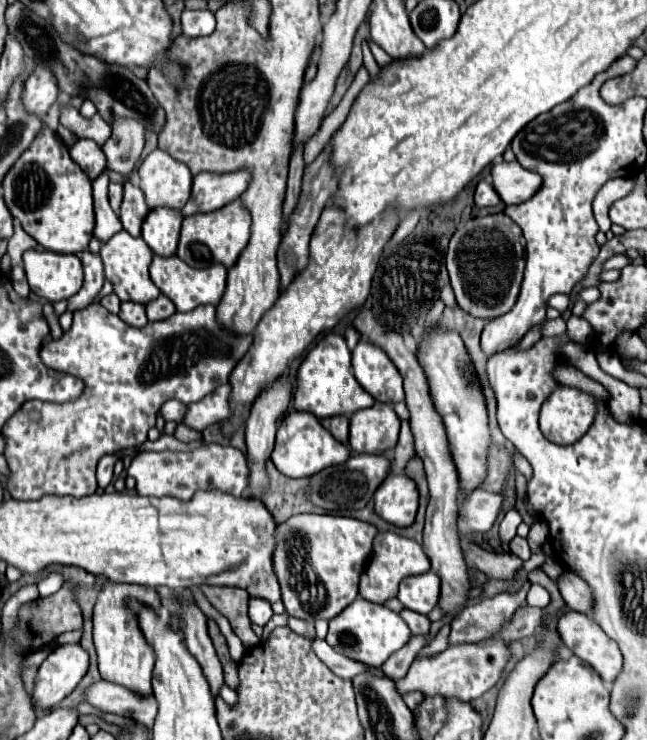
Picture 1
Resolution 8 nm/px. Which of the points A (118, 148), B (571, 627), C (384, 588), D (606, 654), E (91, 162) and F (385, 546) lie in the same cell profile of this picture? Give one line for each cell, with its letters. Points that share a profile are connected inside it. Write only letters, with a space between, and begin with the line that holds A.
A
B D
C F
E

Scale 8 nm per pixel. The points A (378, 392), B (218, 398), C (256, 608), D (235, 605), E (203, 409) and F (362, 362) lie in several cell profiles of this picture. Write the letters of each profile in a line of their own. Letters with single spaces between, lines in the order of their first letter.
A F
B E
C
D

